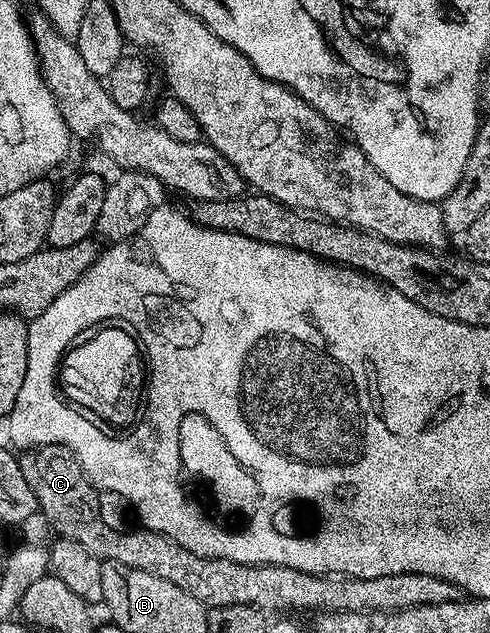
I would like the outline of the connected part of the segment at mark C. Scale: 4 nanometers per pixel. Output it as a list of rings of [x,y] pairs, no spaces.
[[[43,445],[42,447],[30,447],[20,452],[19,458],[21,460],[21,468],[23,469],[23,477],[27,477],[27,485],[31,485],[31,489],[35,493],[37,498],[37,506],[40,514],[45,514],[47,522],[53,526],[53,535],[70,539],[71,541],[79,541],[79,545],[84,545],[90,553],[95,553],[95,557],[99,557],[102,561],[119,561],[123,565],[131,565],[135,569],[143,569],[143,573],[155,573],[155,577],[163,577],[163,581],[171,581],[171,585],[179,585],[179,589],[189,591],[191,597],[195,597],[200,603],[205,604],[206,608],[212,609],[215,607],[222,607],[223,605],[253,605],[254,607],[261,608],[266,613],[272,613],[272,611],[281,611],[277,613],[285,613],[288,607],[294,607],[297,611],[313,611],[312,613],[324,613],[327,611],[402,611],[408,607],[418,607],[419,605],[440,605],[441,603],[456,603],[462,598],[463,592],[461,587],[457,583],[452,583],[446,579],[440,579],[439,577],[431,577],[427,573],[391,573],[391,577],[367,577],[366,579],[351,579],[347,575],[312,575],[311,573],[303,573],[299,569],[291,569],[290,567],[280,567],[279,565],[259,565],[258,567],[252,567],[246,563],[236,563],[235,561],[227,561],[226,559],[208,559],[202,555],[196,555],[191,553],[187,549],[183,549],[175,541],[171,541],[167,536],[160,535],[158,531],[147,531],[144,529],[136,529],[137,531],[131,531],[131,529],[117,530],[111,528],[103,523],[99,513],[99,501],[97,500],[98,492],[95,490],[92,483],[89,482],[89,478],[85,476],[85,471],[79,465],[79,461],[71,453],[71,449],[67,449],[63,445]]]

